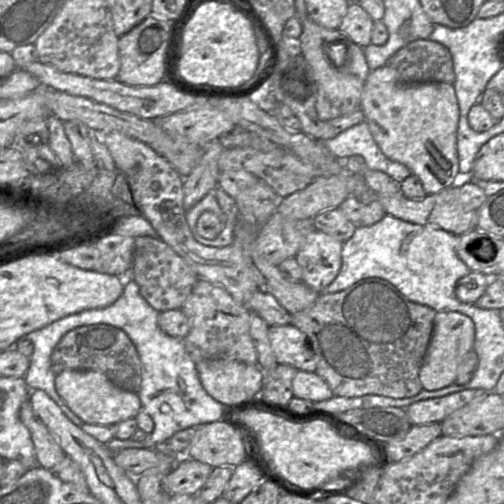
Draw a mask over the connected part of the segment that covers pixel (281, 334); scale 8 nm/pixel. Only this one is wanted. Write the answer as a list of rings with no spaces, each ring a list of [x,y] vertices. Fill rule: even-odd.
[[[270,326],[268,339],[277,364],[290,365],[298,371],[315,372],[318,356],[311,350],[305,333],[295,326]]]

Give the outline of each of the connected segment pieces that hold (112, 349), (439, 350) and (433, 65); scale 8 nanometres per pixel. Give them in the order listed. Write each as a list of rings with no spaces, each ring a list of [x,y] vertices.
[[[93,324],[81,326],[66,333],[53,349],[51,369],[55,375],[67,370],[94,370],[102,372],[118,388],[138,394],[140,392],[142,373],[141,362],[136,347],[127,334],[111,325]]]
[[[438,312],[434,319],[433,334],[419,371],[419,380],[426,391],[436,391],[454,384],[457,368],[464,356],[473,351],[475,325],[460,312]]]
[[[430,39],[415,40],[393,54],[387,64],[393,67],[405,84],[420,84],[428,82],[444,82],[453,84],[455,72],[453,59],[447,47]]]

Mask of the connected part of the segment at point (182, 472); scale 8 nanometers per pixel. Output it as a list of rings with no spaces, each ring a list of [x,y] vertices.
[[[181,457],[167,475],[167,488],[171,494],[196,495],[211,472],[211,466],[189,457]]]

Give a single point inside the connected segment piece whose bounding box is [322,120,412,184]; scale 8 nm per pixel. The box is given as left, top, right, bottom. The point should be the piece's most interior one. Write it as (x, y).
(357, 140)

